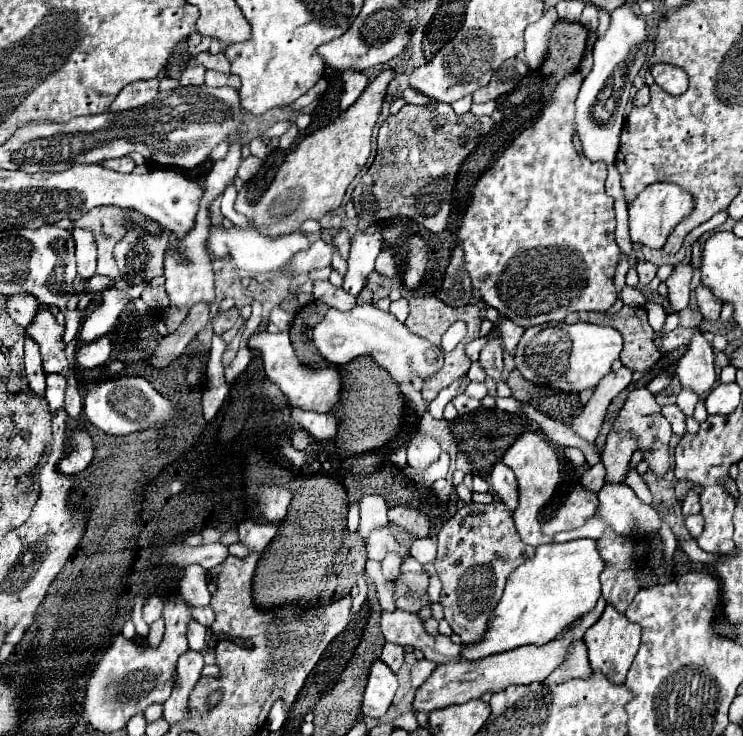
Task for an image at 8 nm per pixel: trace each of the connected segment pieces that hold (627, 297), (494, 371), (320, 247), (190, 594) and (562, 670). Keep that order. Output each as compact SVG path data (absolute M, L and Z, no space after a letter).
M625 286L622 289L620 298L624 301L626 305L632 307L643 307L646 303L645 296L637 291L634 287Z
M488 334L488 344L482 348L480 352L480 364L486 370L486 374L494 380L500 380L502 374L502 344L498 338L494 338L492 334Z
M318 240L310 246L310 250L306 250L304 254L296 254L296 262L292 262L292 266L286 270L286 274L290 276L298 276L298 274L306 274L314 268L324 268L330 266L332 262L332 244Z
M190 564L184 568L184 576L180 580L180 596L192 606L206 606L210 604L207 583L207 571L200 564Z
M578 640L570 646L568 660L558 670L554 670L546 678L544 684L552 686L552 684L560 684L560 682L566 682L566 680L572 680L572 678L588 678L590 672L592 672L592 668L590 668L590 662L588 662L586 646L584 646L582 640Z

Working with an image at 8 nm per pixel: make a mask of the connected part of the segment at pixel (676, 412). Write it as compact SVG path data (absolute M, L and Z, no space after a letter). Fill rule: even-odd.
M672 404L672 406L664 406L662 408L662 414L668 418L668 422L672 424L672 430L674 430L674 434L678 436L678 438L682 438L684 434L686 434L686 416L682 414L682 410L676 406L676 404Z

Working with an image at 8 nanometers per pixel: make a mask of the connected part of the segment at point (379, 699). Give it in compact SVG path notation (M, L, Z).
M376 660L370 668L364 702L362 702L362 714L370 718L382 718L392 704L396 688L398 682L392 670L382 660Z

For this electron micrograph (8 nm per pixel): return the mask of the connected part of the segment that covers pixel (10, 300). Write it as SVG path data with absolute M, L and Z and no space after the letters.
M32 294L6 296L6 312L16 320L16 324L20 324L24 328L36 316L36 306L40 306L40 302L36 302L36 298L32 298Z

